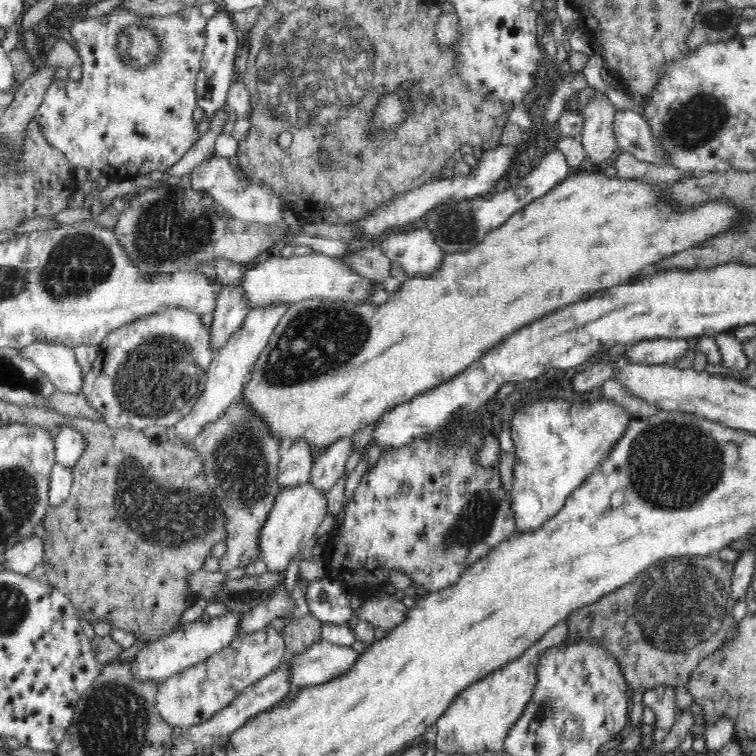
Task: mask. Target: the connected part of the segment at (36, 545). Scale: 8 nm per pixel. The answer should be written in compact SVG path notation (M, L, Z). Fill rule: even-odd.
M34 533L23 536L13 548L6 550L3 559L7 570L21 575L29 573L43 560L44 544L42 538Z

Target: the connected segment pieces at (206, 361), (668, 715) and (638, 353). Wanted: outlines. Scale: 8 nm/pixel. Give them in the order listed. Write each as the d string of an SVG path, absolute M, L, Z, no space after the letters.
M181 309L144 316L102 341L82 393L111 427L143 430L152 423L176 424L194 407L208 379L212 352L200 316Z
M658 685L642 691L644 693L643 705L654 709L656 713L652 743L659 743L675 721L674 710L678 705L678 700L672 685Z
M656 338L652 340L640 340L627 346L626 361L640 361L640 363L674 363L686 356L690 350L686 338L670 339Z

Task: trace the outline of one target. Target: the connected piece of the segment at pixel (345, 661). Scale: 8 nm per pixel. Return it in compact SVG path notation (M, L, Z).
M318 641L302 653L291 655L292 686L318 686L348 674L360 658L349 646Z

